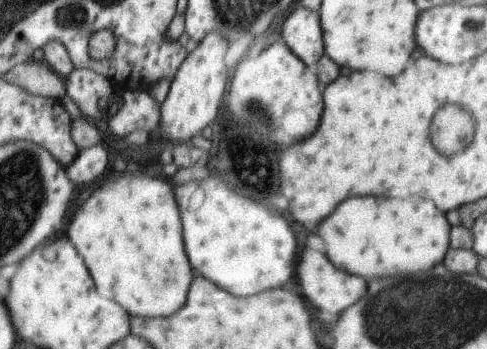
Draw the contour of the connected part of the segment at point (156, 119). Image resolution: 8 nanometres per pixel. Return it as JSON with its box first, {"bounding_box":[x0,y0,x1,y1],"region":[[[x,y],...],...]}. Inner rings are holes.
{"bounding_box":[110,90,162,138],"region":[[[148,90],[124,92],[126,102],[122,110],[110,120],[110,128],[119,138],[133,132],[152,132],[162,124],[162,105]]]}

